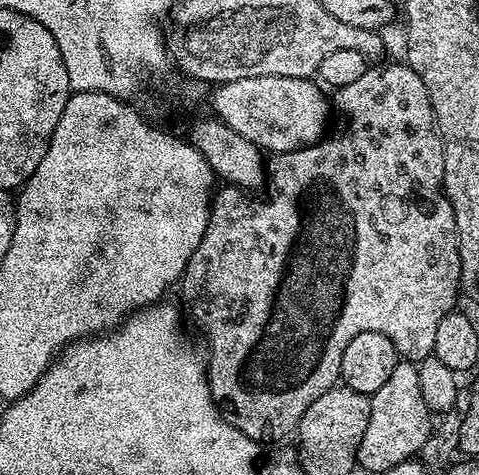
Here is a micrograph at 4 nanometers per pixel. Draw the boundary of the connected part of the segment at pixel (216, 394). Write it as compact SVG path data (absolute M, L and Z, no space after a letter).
M406 62L382 63L368 66L367 71L357 77L357 81L334 92L334 110L343 118L343 124L336 129L335 135L328 134L317 143L272 154L266 160L265 192L268 199L254 199L256 196L250 190L232 185L223 185L220 191L218 188L214 192L205 237L201 237L201 245L197 245L193 257L189 257L187 268L183 270L182 306L185 311L187 306L192 321L207 338L205 362L211 395L216 403L225 408L226 414L241 429L241 433L260 445L275 445L286 440L283 438L290 431L292 434L298 428L301 417L305 417L305 409L309 409L309 405L313 405L321 393L340 382L339 370L345 345L349 345L357 333L385 333L404 360L427 359L435 350L441 317L456 310L455 298L461 295L459 234L455 228L453 209L443 191L443 138L435 124L429 89L425 89L425 81L421 81L418 73Z

